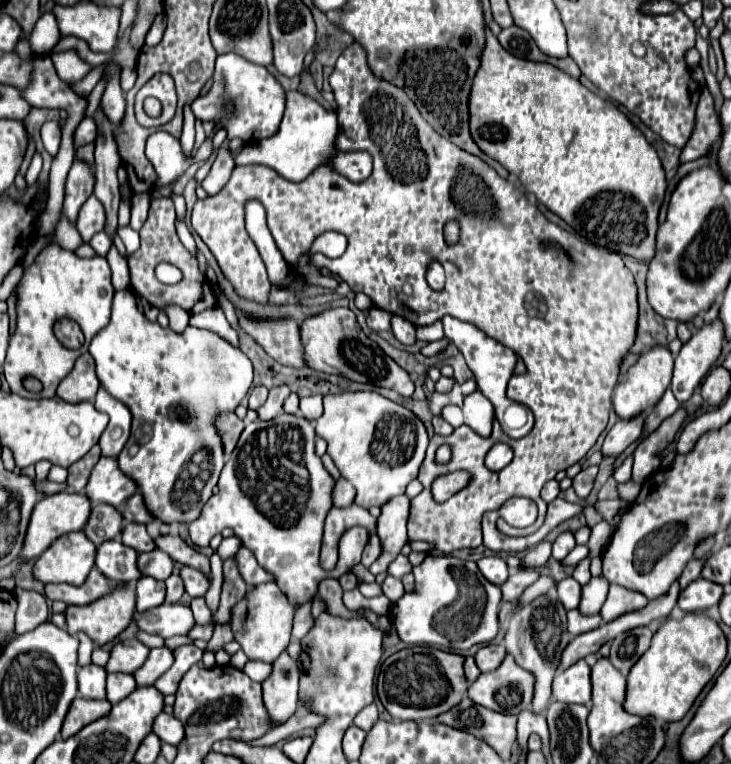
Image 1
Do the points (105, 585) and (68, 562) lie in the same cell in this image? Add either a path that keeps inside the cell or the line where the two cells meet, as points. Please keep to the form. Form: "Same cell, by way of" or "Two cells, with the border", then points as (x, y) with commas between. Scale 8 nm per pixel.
Two cells, with the border (45, 585), (50, 583), (67, 583), (81, 585), (87, 579), (88, 573), (95, 567)

